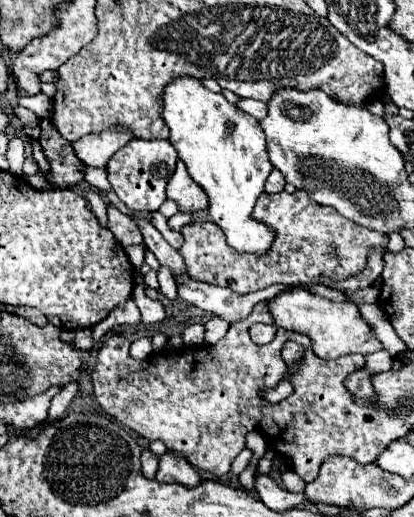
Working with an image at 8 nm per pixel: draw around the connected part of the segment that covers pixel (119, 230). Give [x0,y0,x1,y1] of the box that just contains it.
[109,205,143,247]

